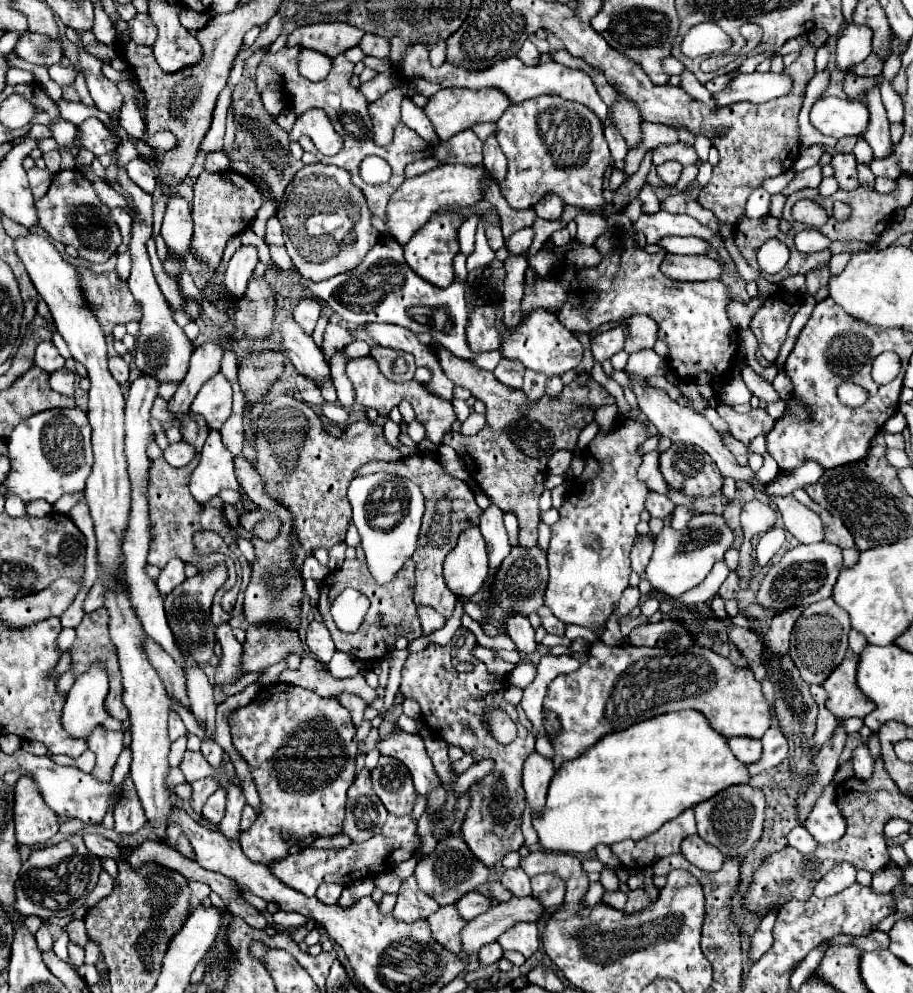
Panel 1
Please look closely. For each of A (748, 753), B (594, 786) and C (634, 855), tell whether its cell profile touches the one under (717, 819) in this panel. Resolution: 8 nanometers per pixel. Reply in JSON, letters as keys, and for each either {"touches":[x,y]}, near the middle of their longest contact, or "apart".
{"A":"apart","B":{"touches":[717,794]},"C":{"touches":[695,821]}}

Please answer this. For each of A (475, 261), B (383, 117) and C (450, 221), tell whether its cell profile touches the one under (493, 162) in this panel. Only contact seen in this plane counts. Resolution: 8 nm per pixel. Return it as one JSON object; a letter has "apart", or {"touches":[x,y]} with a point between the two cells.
{"A":"apart","B":"apart","C":"apart"}

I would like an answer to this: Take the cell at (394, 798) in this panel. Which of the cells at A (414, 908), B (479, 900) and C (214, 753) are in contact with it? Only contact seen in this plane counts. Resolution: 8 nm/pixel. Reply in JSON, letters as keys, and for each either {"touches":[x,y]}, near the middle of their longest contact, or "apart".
{"A":"apart","B":"apart","C":"apart"}

